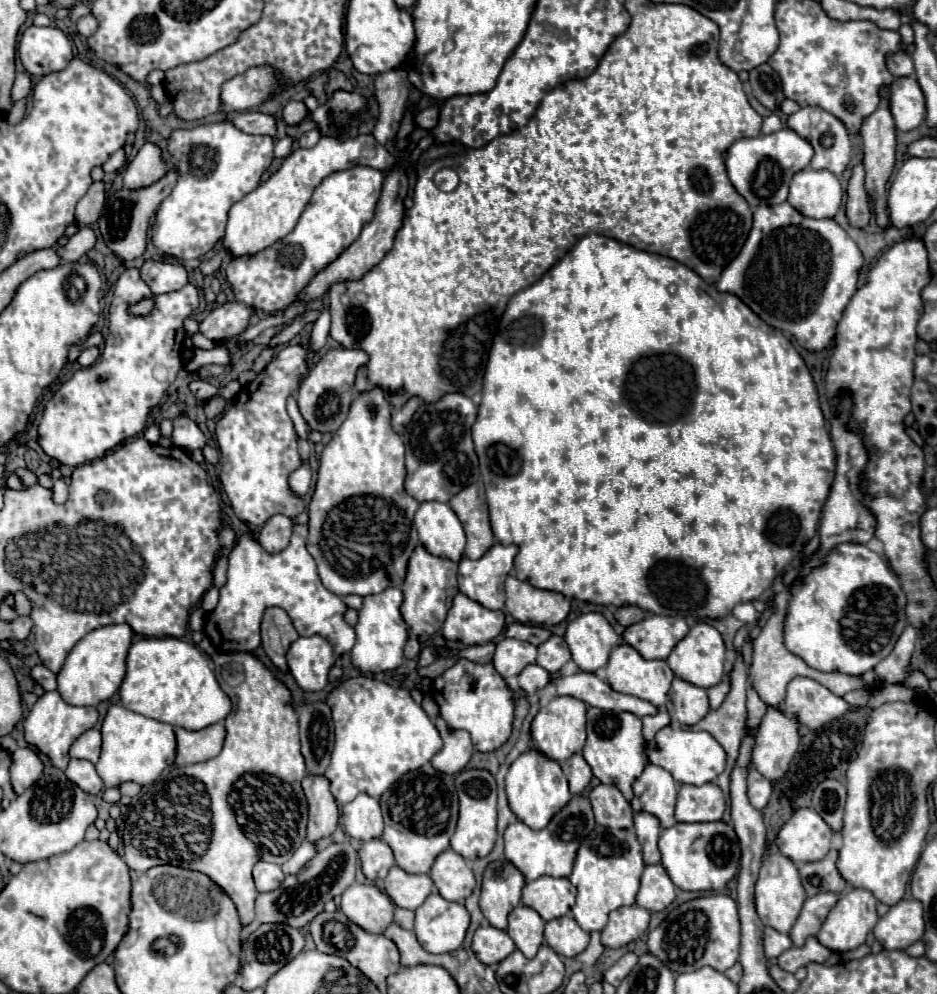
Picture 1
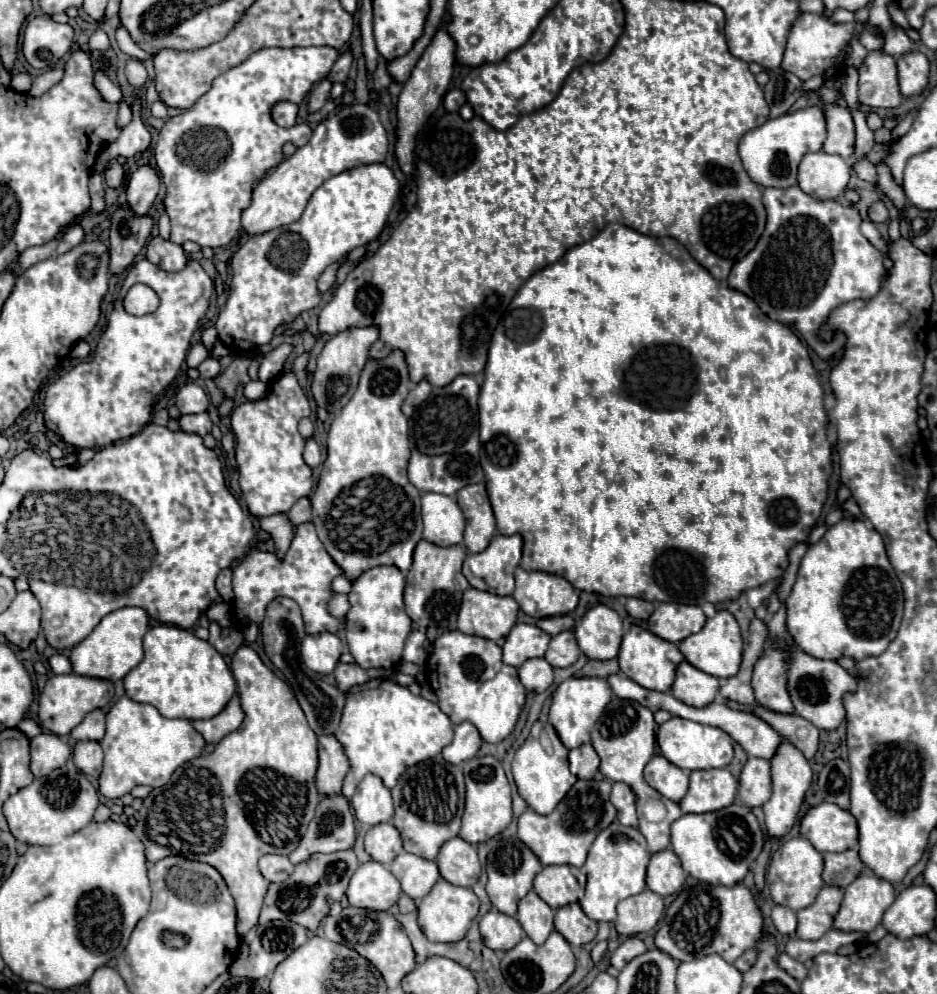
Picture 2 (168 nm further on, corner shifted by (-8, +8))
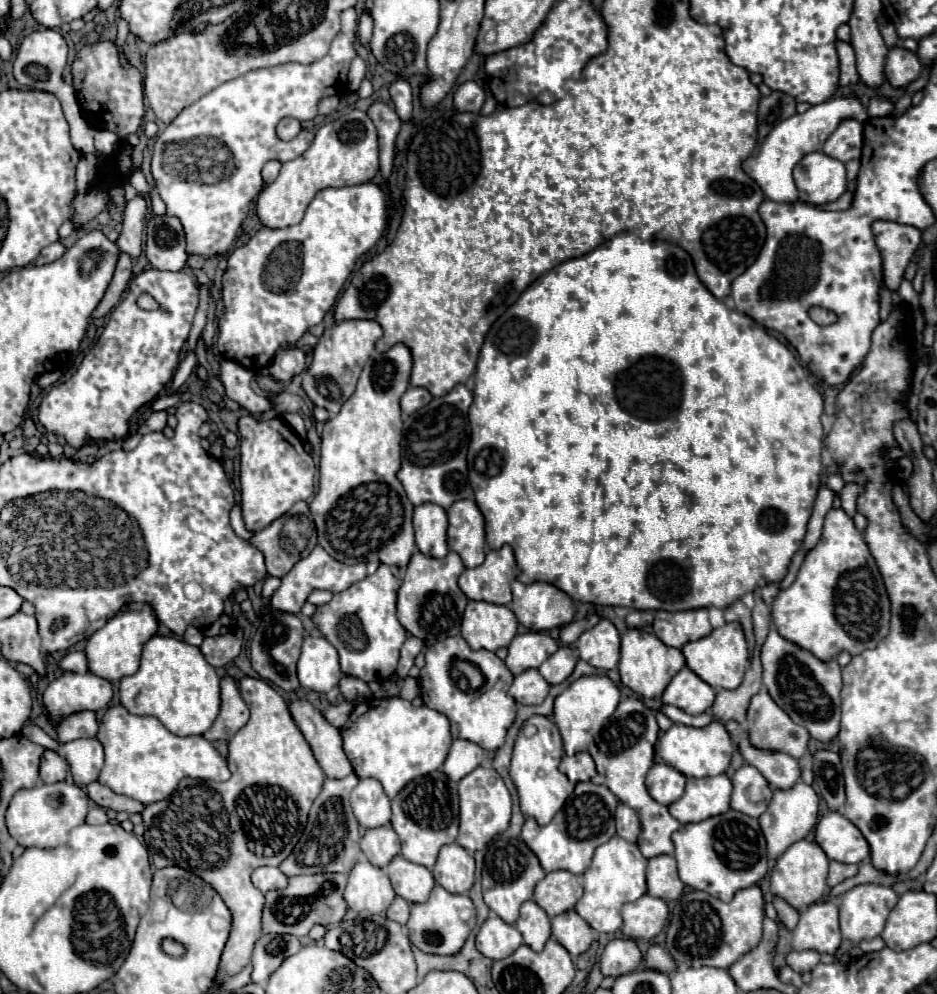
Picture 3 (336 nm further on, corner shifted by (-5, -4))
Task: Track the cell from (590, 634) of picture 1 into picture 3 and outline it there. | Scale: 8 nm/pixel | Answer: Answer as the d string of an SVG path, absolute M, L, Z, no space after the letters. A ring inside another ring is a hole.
M603 618L591 630L585 630L577 640L579 658L599 670L613 670L619 664L619 632Z

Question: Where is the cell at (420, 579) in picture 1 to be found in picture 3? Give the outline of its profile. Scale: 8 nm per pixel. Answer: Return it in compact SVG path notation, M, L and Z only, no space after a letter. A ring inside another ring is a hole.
M415 552L409 560L403 584L397 592L397 620L409 634L421 638L427 646L441 638L459 634L461 616L467 606L467 596L457 586L457 578L463 570L465 566L455 552L449 552L439 560Z

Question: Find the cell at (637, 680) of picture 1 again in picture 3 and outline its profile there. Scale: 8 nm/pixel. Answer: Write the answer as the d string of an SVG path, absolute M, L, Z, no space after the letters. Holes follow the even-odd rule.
M629 628L621 636L621 660L619 660L621 682L643 698L659 698L665 686L671 682L673 674L677 674L683 666L685 666L685 656L681 654L681 650L665 646L655 634L647 630Z

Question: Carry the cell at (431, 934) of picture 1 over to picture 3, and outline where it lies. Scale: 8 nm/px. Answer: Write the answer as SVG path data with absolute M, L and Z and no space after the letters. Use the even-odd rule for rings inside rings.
M435 886L431 890L427 902L411 906L411 916L407 922L411 944L427 954L457 954L473 928L475 928L475 906L471 898L465 894L451 894L441 886Z

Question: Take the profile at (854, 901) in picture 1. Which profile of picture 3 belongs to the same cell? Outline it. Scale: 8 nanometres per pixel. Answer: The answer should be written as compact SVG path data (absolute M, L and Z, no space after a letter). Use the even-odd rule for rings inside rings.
M859 884L845 892L839 900L843 938L859 944L861 940L879 936L897 900L899 896L893 892L893 888L881 884Z

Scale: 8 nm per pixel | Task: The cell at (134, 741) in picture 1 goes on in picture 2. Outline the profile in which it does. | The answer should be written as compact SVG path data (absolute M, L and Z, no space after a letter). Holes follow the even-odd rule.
M122 696L106 714L106 736L100 746L104 750L100 794L116 800L140 784L148 784L152 788L164 786L172 772L184 762L196 758L206 744L192 728L190 720L164 718L154 706Z

